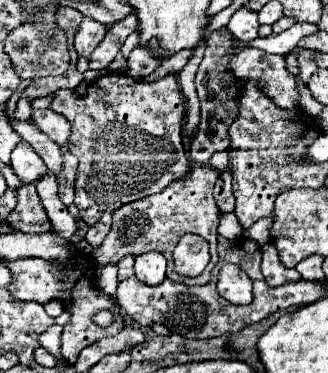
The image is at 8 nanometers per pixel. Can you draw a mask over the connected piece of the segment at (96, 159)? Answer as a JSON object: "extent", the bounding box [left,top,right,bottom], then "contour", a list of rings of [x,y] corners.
{"extent":[50,73,190,225],"contour":[[[110,73],[90,83],[86,95],[76,95],[72,89],[62,89],[50,97],[50,109],[62,113],[72,123],[72,155],[78,157],[74,205],[80,209],[80,219],[84,219],[88,225],[100,219],[104,211],[114,211],[124,203],[160,193],[168,183],[184,177],[190,171],[182,145],[186,99],[180,93],[176,73],[168,73],[152,83],[136,81],[124,73]]]}

